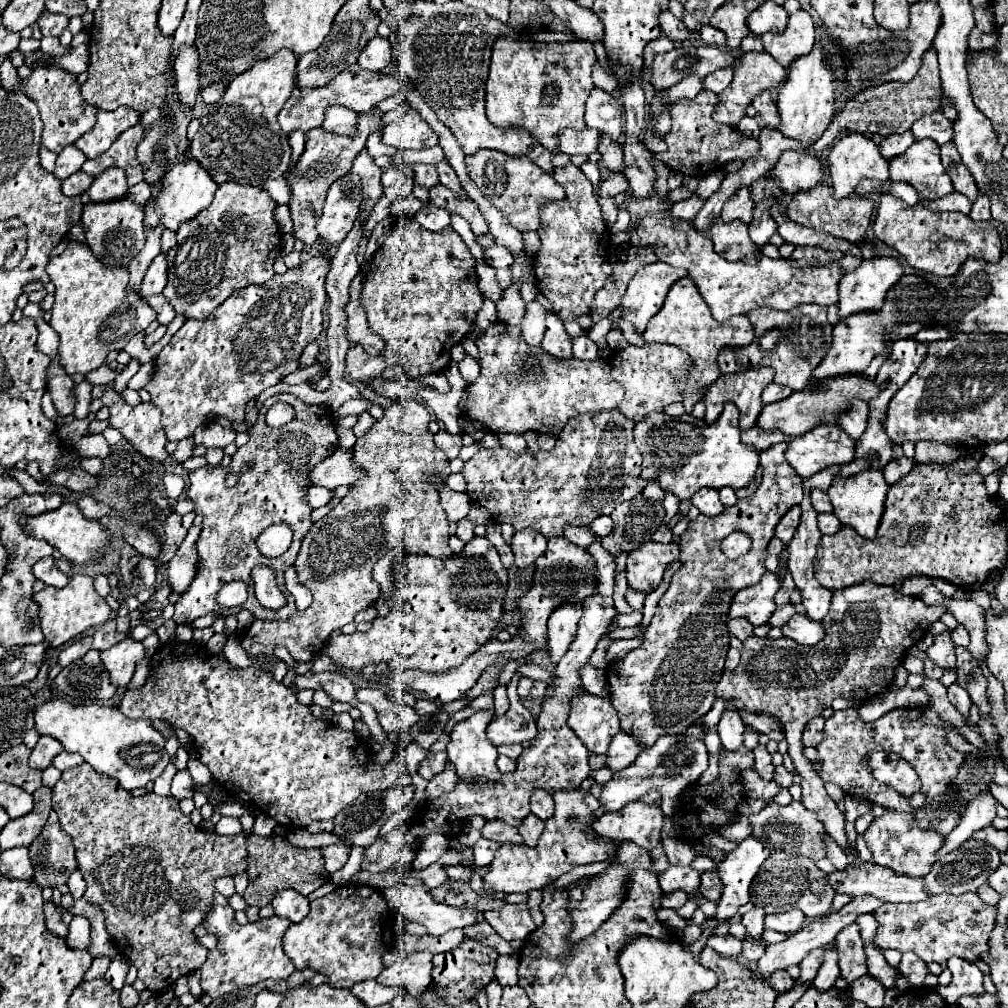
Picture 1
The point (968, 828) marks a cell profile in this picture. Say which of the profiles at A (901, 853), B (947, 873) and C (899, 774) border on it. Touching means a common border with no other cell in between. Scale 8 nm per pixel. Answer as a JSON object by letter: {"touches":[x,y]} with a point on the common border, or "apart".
{"A":{"touches":[938,848]},"B":{"touches":[954,850]},"C":"apart"}

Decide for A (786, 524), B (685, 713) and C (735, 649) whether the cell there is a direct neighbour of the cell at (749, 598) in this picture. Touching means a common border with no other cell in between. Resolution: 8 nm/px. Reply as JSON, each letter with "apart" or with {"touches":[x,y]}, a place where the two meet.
{"A":"apart","B":{"touches":[742,588]},"C":"apart"}

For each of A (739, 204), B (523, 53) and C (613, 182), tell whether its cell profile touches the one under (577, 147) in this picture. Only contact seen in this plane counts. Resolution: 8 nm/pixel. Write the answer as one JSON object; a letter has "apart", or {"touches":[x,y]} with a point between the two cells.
{"A":"apart","B":{"touches":[564,129]},"C":"apart"}

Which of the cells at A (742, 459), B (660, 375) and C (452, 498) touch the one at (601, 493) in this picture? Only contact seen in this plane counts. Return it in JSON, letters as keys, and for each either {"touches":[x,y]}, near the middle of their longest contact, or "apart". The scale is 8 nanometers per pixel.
{"A":{"touches":[639,452]},"B":{"touches":[625,416]},"C":{"touches":[469,497]}}

